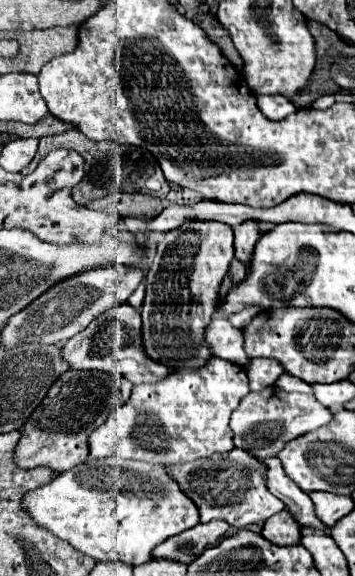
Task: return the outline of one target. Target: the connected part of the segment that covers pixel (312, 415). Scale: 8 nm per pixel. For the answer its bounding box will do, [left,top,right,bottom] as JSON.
[231,386,331,460]

